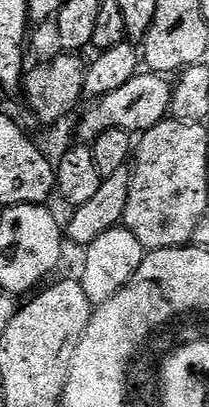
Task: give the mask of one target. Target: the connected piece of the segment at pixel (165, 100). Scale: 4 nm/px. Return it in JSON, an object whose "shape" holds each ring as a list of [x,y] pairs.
{"shape":[[[138,73],[122,89],[103,95],[95,100],[92,108],[80,119],[80,139],[84,145],[90,145],[99,135],[110,129],[122,129],[129,133],[143,133],[154,125],[163,123],[172,110],[173,84],[160,73]]]}

